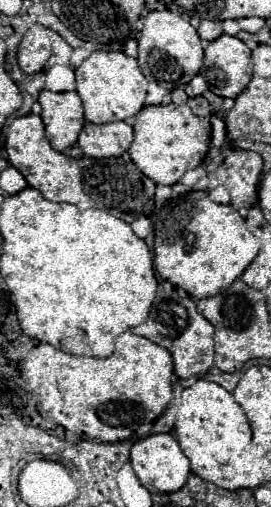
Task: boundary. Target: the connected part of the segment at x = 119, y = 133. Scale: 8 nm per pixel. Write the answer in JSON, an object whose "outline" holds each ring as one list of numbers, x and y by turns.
{"outline":[[87,122,79,134,77,146,91,158,123,156,133,142,133,128,127,122,93,124]]}

